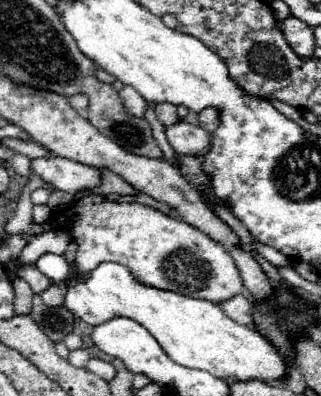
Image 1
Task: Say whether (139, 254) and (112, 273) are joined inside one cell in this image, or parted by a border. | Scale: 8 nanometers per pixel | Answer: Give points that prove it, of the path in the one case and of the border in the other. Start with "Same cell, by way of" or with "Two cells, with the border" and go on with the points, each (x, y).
Two cells, with the border (94, 269), (97, 268), (97, 265), (102, 264), (102, 262), (117, 262), (118, 264), (123, 264), (135, 276), (135, 279), (137, 280)

